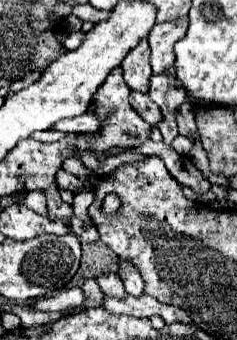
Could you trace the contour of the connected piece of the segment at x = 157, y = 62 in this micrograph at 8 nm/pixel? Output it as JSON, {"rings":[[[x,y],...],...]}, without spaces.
{"rings":[[[181,17],[177,21],[155,23],[149,31],[149,45],[151,45],[151,67],[153,73],[171,71],[175,53],[173,45],[185,37],[189,25],[189,17]]]}

